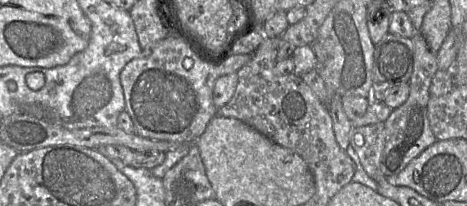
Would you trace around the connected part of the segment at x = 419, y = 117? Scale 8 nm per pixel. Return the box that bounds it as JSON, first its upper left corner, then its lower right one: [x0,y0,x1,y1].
[381,31,439,177]

